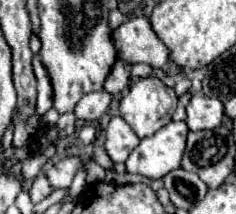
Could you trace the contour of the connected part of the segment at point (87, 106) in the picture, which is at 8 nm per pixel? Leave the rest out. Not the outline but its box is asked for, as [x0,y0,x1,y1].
[74,91,112,123]

